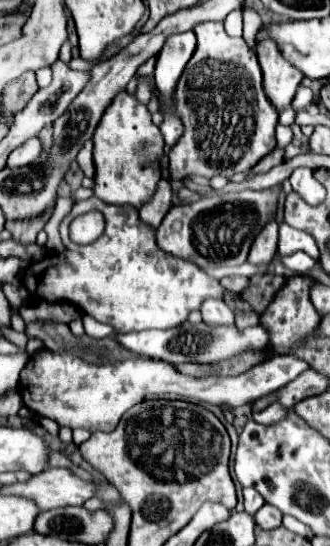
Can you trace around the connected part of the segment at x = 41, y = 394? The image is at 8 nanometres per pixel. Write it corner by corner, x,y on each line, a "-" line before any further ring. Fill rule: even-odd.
39,350
35,352
25,368
21,370
19,380
19,394
27,408
37,412
39,416
55,420
59,426
69,428
87,428
91,432
103,430
111,432
119,424
121,416
141,400
153,398
181,398
181,400
199,400
217,406
243,406
251,400
259,400
267,396
291,380
295,380
301,372
309,370
311,366
295,358
293,354
275,354
267,362
253,366
251,370
239,376
203,376
193,378
181,374
175,366
163,360
151,358
127,358
109,364
89,364
83,358
75,358
67,354
67,350

